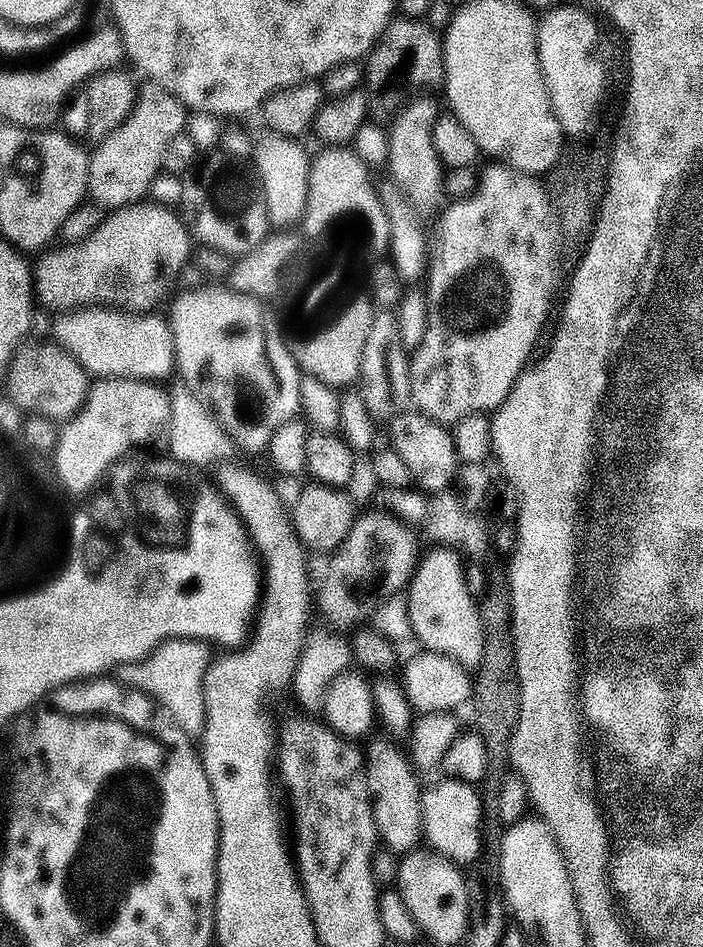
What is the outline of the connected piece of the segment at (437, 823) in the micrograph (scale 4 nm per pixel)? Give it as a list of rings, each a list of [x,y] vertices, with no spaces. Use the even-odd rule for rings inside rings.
[[[451,778],[441,781],[441,784],[434,785],[429,792],[427,789],[422,796],[424,840],[437,857],[451,860],[457,866],[472,864],[476,859],[481,859],[482,849],[486,844],[484,832],[480,829],[484,824],[485,801],[473,785]]]

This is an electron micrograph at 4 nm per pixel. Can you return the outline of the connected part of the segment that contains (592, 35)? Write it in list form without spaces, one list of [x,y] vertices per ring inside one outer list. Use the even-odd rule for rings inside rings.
[[[557,6],[545,16],[548,17],[544,25],[538,28],[538,51],[548,97],[565,137],[580,136],[587,130],[604,96],[604,83],[608,80],[604,73],[604,60],[596,49],[600,36],[596,33],[591,14],[580,8]]]

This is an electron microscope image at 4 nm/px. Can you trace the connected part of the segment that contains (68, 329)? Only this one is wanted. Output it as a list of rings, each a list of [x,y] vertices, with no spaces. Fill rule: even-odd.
[[[111,307],[76,309],[61,313],[55,319],[56,325],[52,328],[55,343],[67,348],[93,377],[160,382],[173,375],[176,351],[172,349],[172,330],[167,319]]]

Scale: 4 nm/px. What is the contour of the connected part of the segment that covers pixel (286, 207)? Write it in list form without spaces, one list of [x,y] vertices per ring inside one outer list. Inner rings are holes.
[[[264,130],[254,141],[255,148],[250,160],[252,164],[256,163],[254,172],[266,198],[268,223],[272,226],[292,226],[295,220],[297,223],[303,217],[308,201],[310,155],[308,156],[300,140],[291,140],[289,136],[271,130]]]

